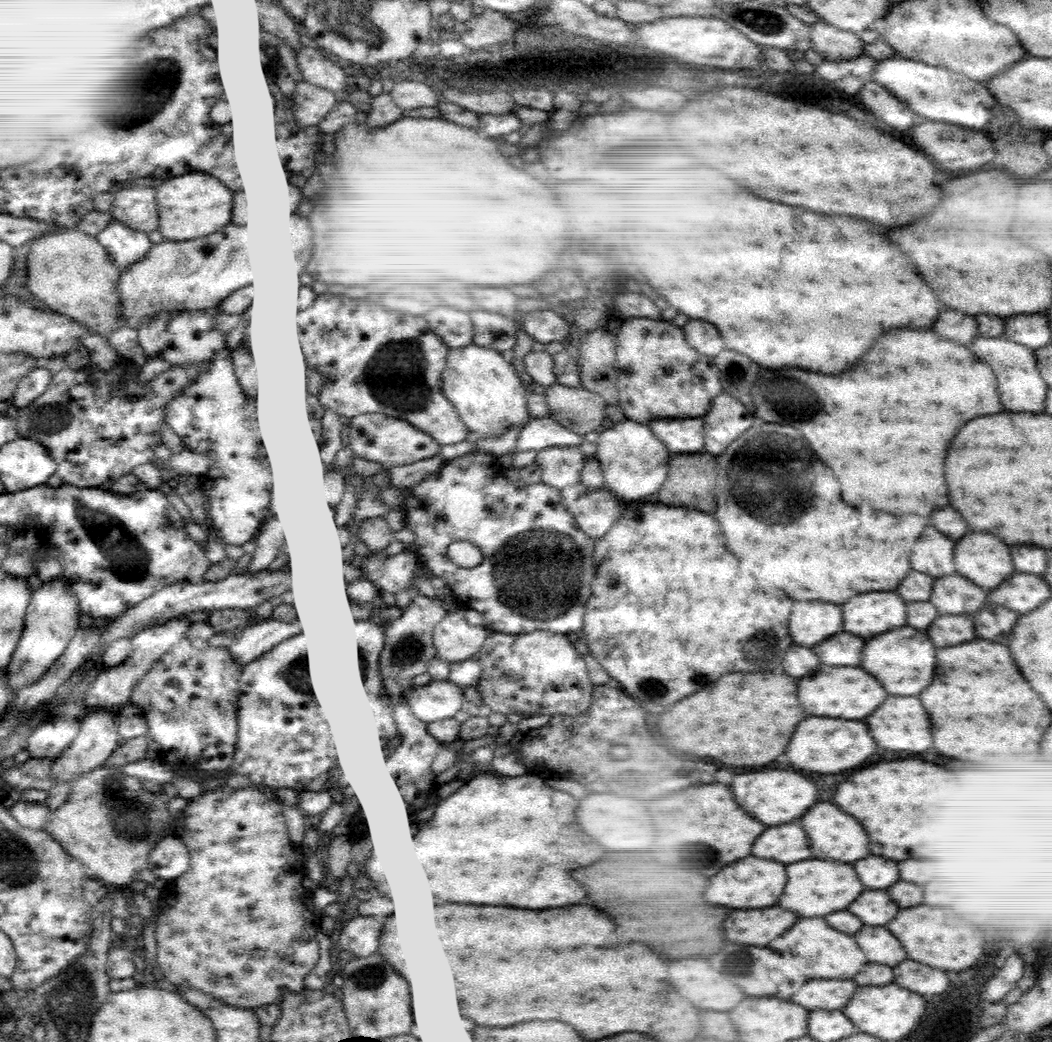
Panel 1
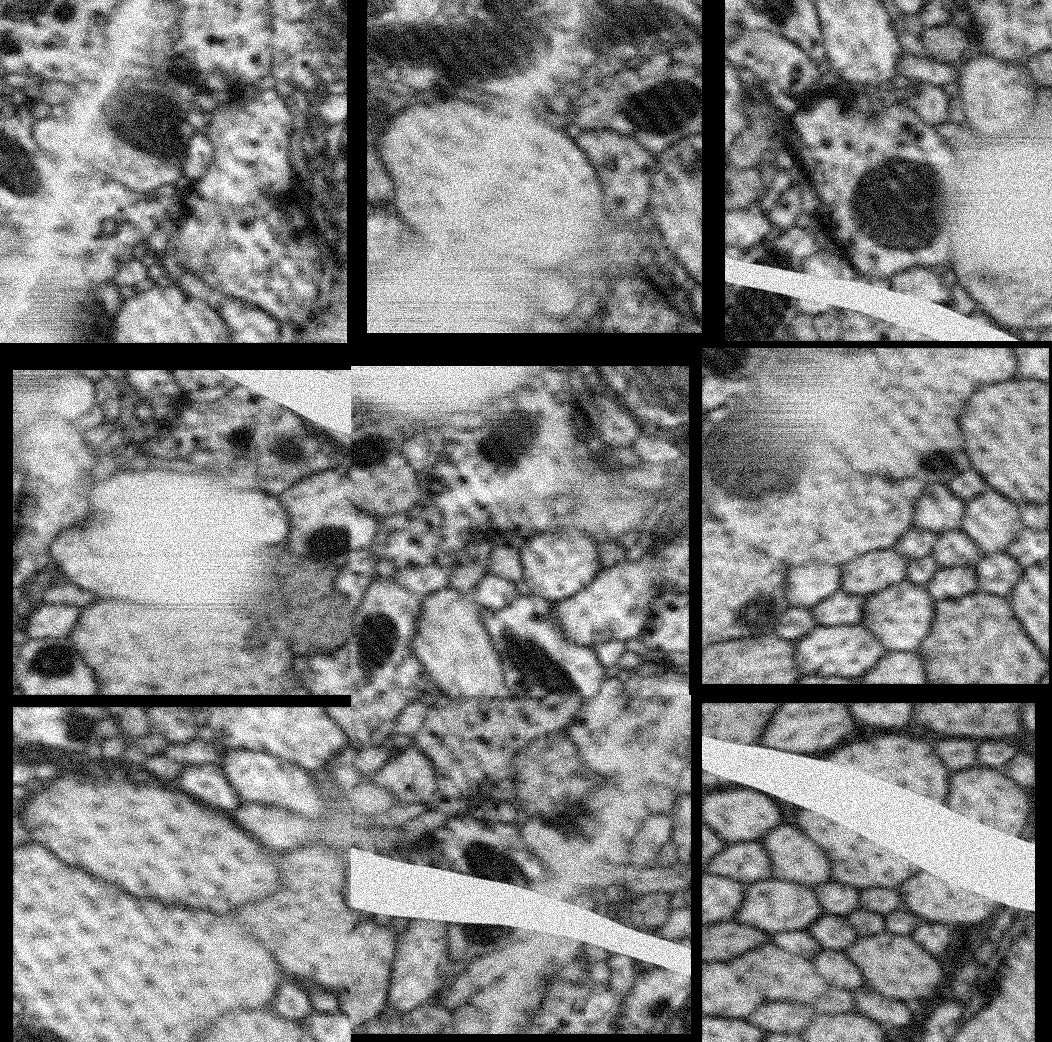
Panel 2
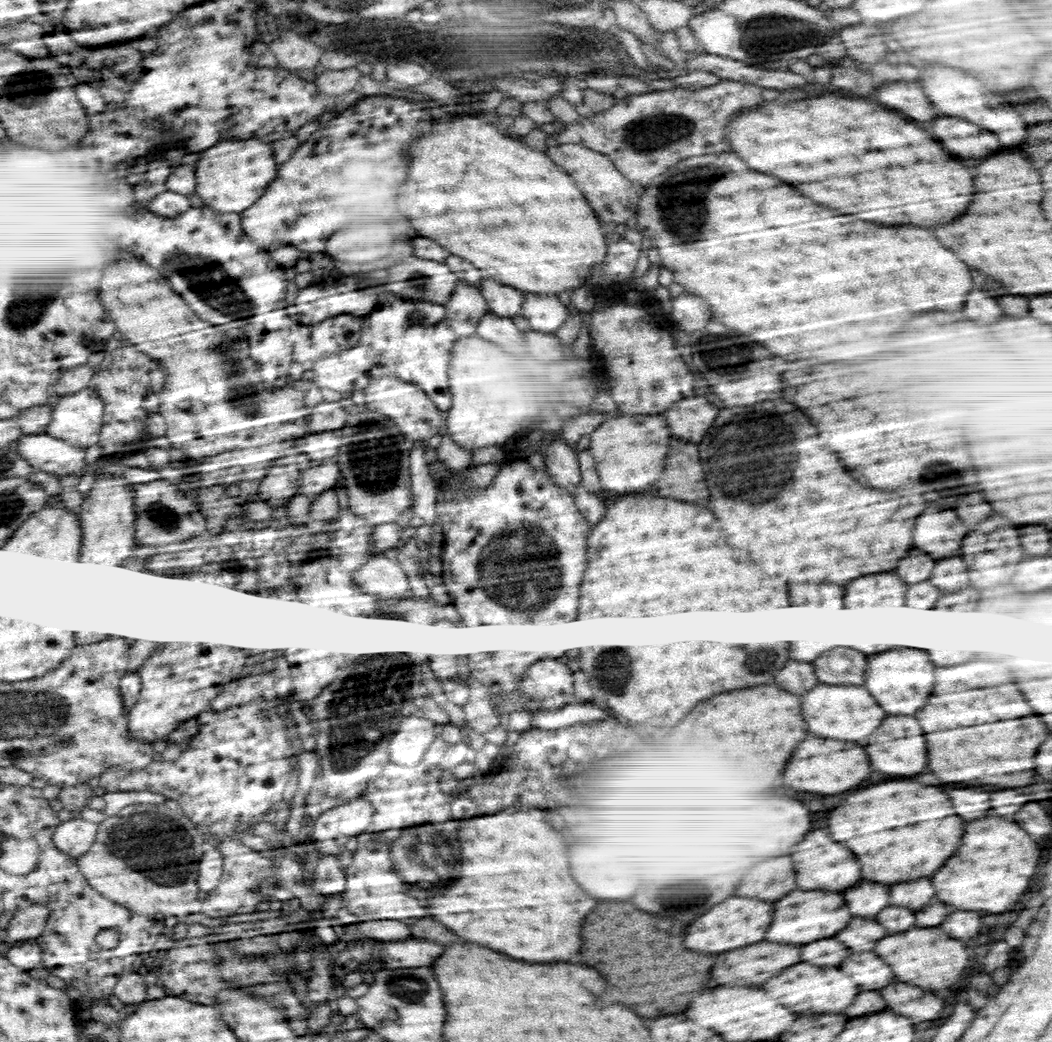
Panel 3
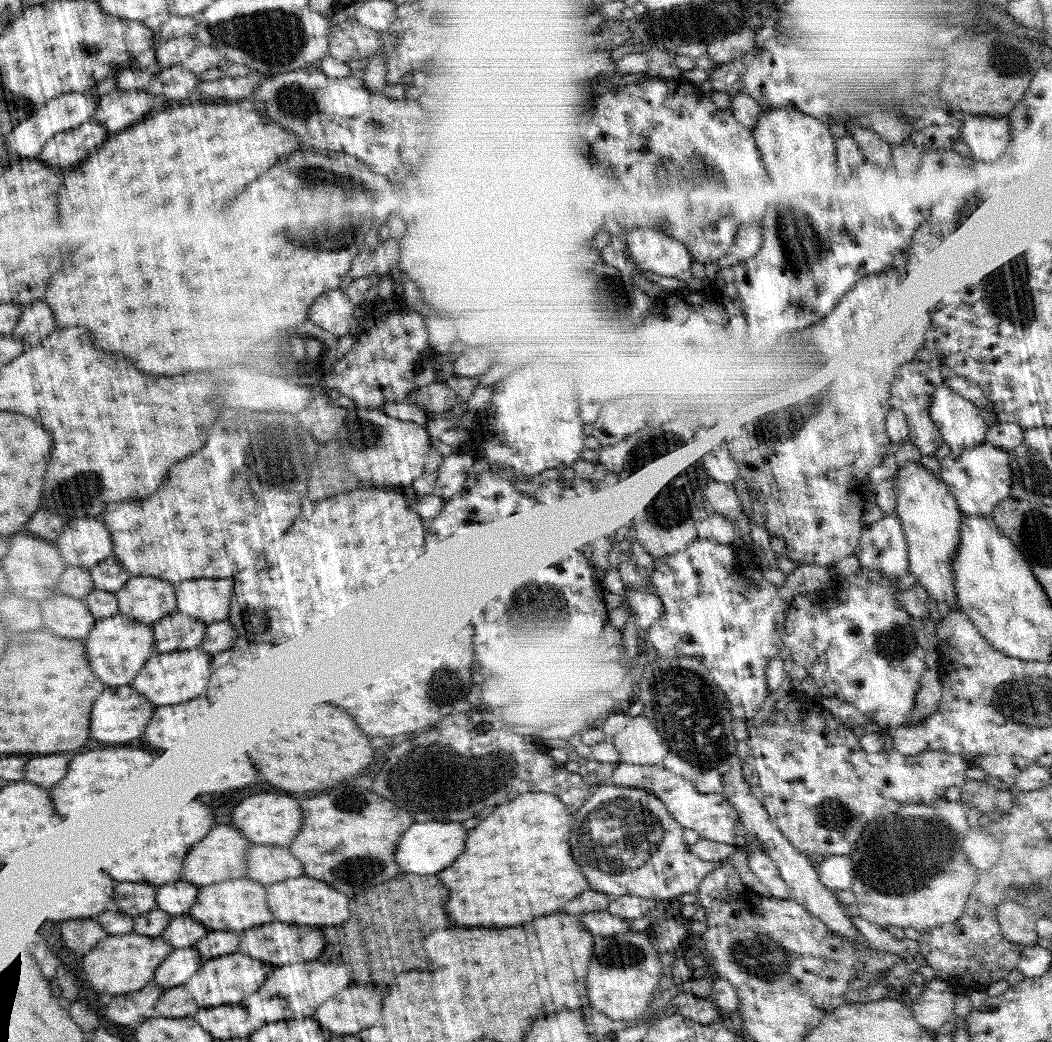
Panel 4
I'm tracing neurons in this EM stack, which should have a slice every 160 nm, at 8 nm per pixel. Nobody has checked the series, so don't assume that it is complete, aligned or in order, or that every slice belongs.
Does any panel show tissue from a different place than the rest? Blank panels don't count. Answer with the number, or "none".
none

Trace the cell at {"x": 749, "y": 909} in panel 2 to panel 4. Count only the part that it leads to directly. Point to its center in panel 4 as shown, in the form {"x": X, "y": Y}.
{"x": 235, "y": 906}

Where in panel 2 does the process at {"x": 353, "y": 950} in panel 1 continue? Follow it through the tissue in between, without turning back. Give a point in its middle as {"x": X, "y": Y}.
{"x": 50, "y": 622}

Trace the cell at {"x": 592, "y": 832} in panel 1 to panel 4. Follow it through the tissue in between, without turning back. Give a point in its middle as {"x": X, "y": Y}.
{"x": 427, "y": 848}

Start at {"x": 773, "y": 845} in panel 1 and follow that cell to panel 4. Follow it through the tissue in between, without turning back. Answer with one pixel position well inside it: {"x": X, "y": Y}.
{"x": 265, "y": 865}

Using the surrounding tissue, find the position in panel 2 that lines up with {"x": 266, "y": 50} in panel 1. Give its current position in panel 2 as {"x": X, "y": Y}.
{"x": 582, "y": 423}

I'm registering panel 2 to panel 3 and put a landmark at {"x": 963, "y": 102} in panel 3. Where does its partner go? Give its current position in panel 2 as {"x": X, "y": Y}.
{"x": 286, "y": 794}

